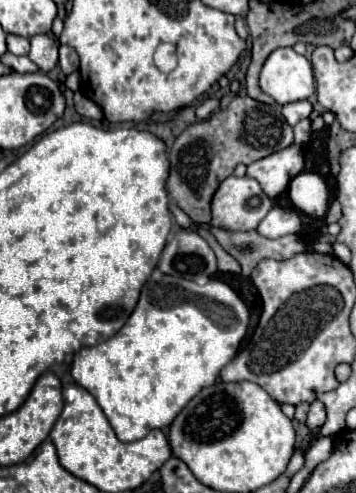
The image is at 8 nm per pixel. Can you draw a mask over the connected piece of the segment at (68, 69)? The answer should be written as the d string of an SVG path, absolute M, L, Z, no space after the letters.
M60 45L60 63L58 65L60 65L64 75L70 75L70 73L78 71L80 69L80 61L78 61L76 51L72 47L68 47L68 45Z

